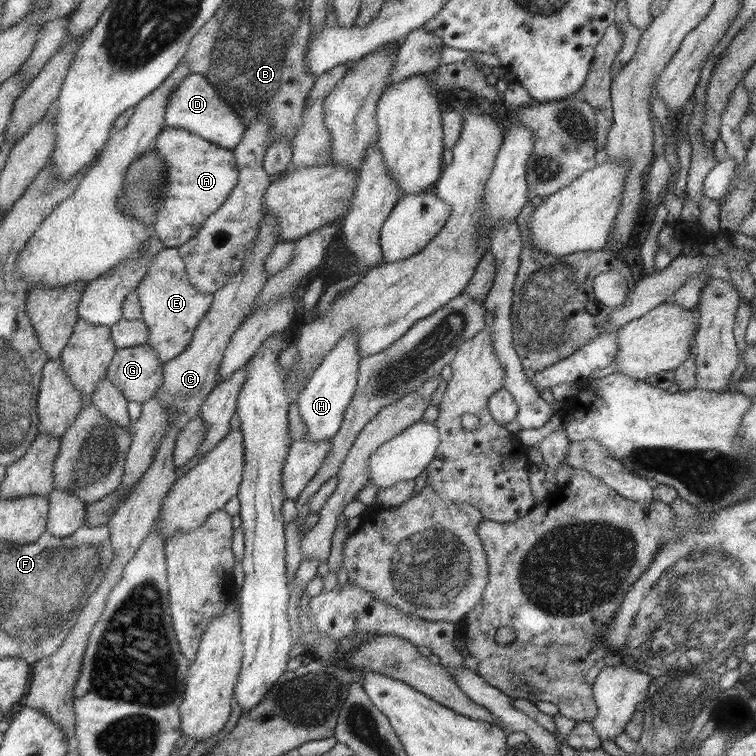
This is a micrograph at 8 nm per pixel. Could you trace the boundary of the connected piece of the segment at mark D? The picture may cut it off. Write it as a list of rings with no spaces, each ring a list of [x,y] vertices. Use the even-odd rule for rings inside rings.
[[[195,73],[183,77],[171,91],[167,99],[163,123],[164,127],[188,131],[214,146],[229,151],[239,143],[245,130],[237,112],[217,94],[217,90],[203,76]]]

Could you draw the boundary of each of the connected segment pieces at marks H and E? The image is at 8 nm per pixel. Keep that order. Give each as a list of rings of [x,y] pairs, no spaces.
[[[343,334],[337,344],[323,356],[319,366],[309,376],[305,387],[299,393],[296,401],[300,420],[305,426],[305,442],[321,442],[329,440],[337,432],[345,407],[349,405],[357,385],[357,365],[359,365],[359,350],[357,350],[357,334]]]
[[[163,247],[157,252],[148,264],[147,272],[139,285],[134,290],[137,293],[140,308],[141,320],[147,326],[147,346],[151,346],[163,364],[180,352],[183,352],[197,323],[212,303],[212,294],[201,294],[197,288],[193,288],[185,275],[183,259],[178,254],[177,247]]]

